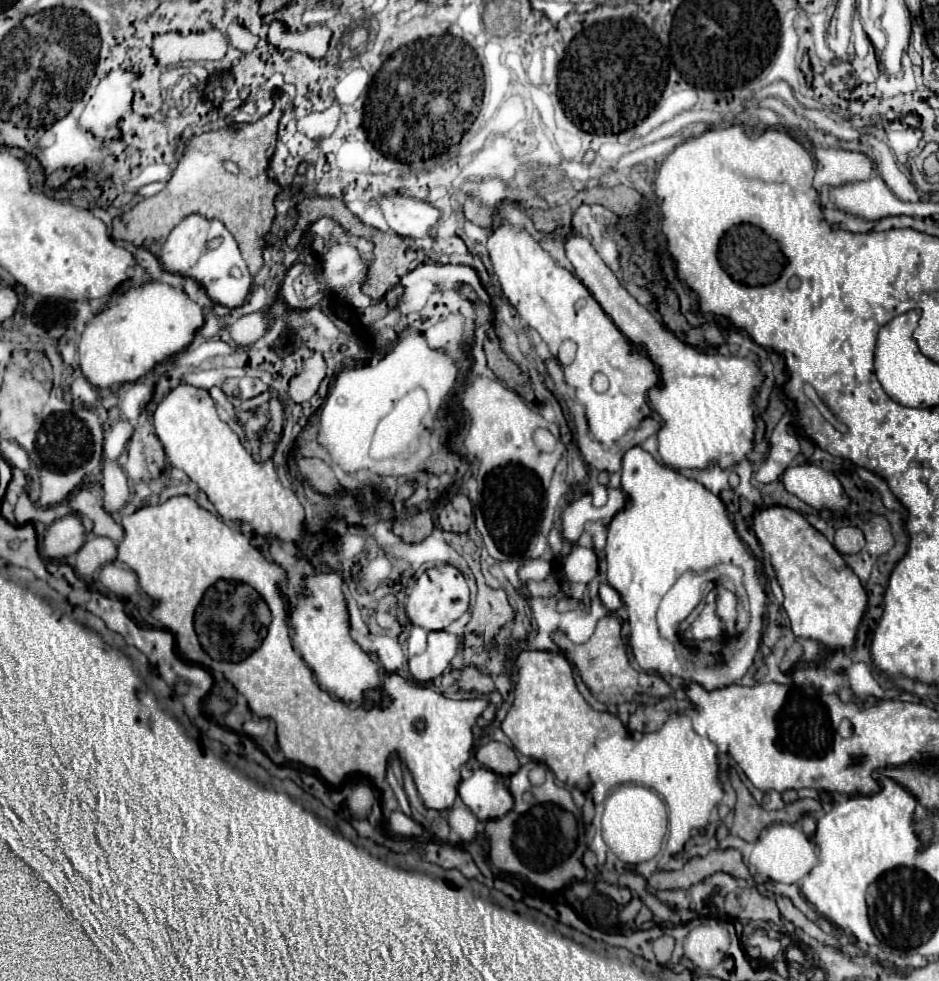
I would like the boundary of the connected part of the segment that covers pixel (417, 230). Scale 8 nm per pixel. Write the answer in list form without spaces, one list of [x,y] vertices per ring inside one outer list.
[[[402,193],[380,197],[378,207],[382,209],[388,227],[402,237],[428,237],[440,217],[440,211],[430,203]]]

